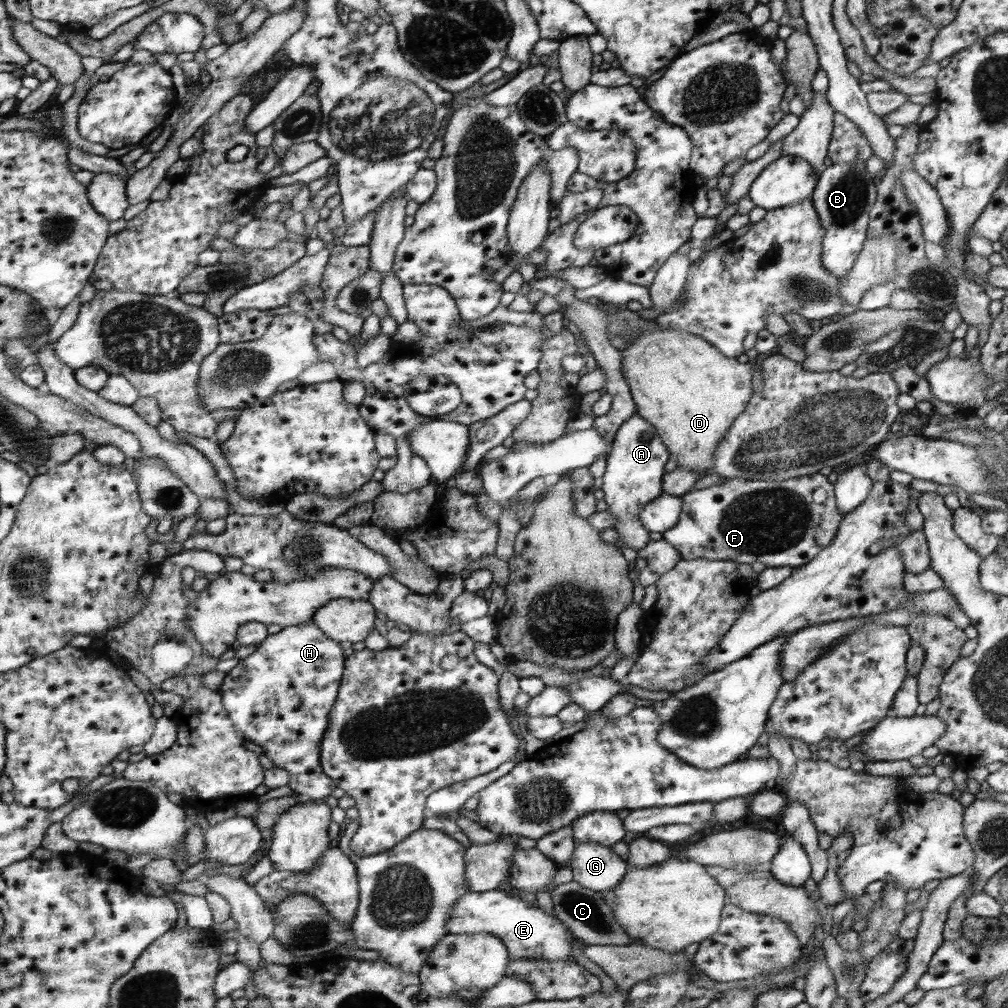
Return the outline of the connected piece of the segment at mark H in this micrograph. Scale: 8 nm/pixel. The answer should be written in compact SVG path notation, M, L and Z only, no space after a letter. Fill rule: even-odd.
M310 619L308 622L285 627L278 634L270 634L257 645L254 653L239 660L231 671L226 673L219 686L224 694L224 705L230 720L243 732L245 740L261 746L275 766L290 773L290 788L303 798L322 801L328 798L337 783L322 772L320 766L320 741L328 728L329 714L337 699L337 692L344 668L344 650L333 638L326 636L325 630Z

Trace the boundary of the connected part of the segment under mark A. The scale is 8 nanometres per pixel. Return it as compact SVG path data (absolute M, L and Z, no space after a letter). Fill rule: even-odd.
M634 414L630 420L626 420L613 438L609 455L606 457L605 473L602 476L602 492L604 502L611 515L618 519L615 527L619 532L619 541L637 551L643 549L650 540L650 532L646 530L637 516L641 508L662 496L662 479L666 474L664 465L672 458L666 445L660 439L658 432L647 422Z

